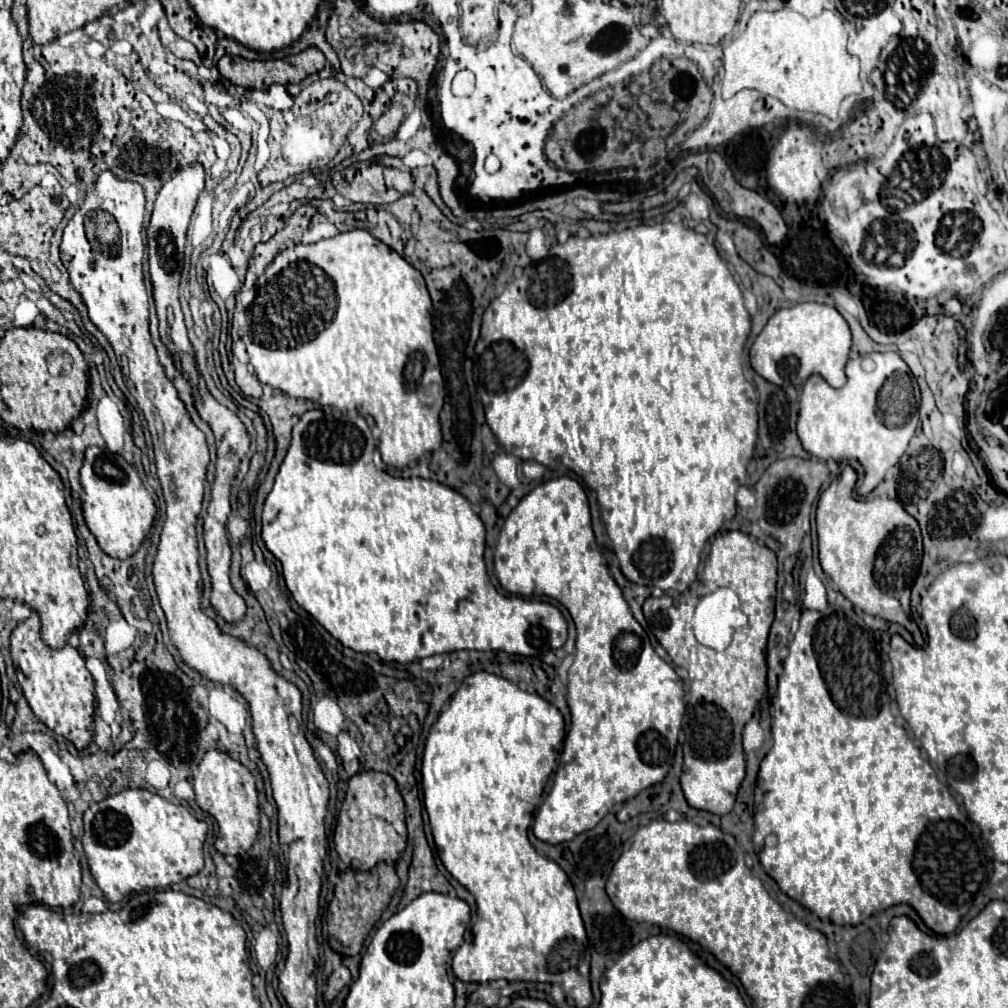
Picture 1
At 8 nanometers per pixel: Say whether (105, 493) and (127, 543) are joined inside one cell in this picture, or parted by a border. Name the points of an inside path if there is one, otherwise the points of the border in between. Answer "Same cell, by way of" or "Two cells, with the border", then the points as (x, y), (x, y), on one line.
Same cell, by way of (125, 541)

